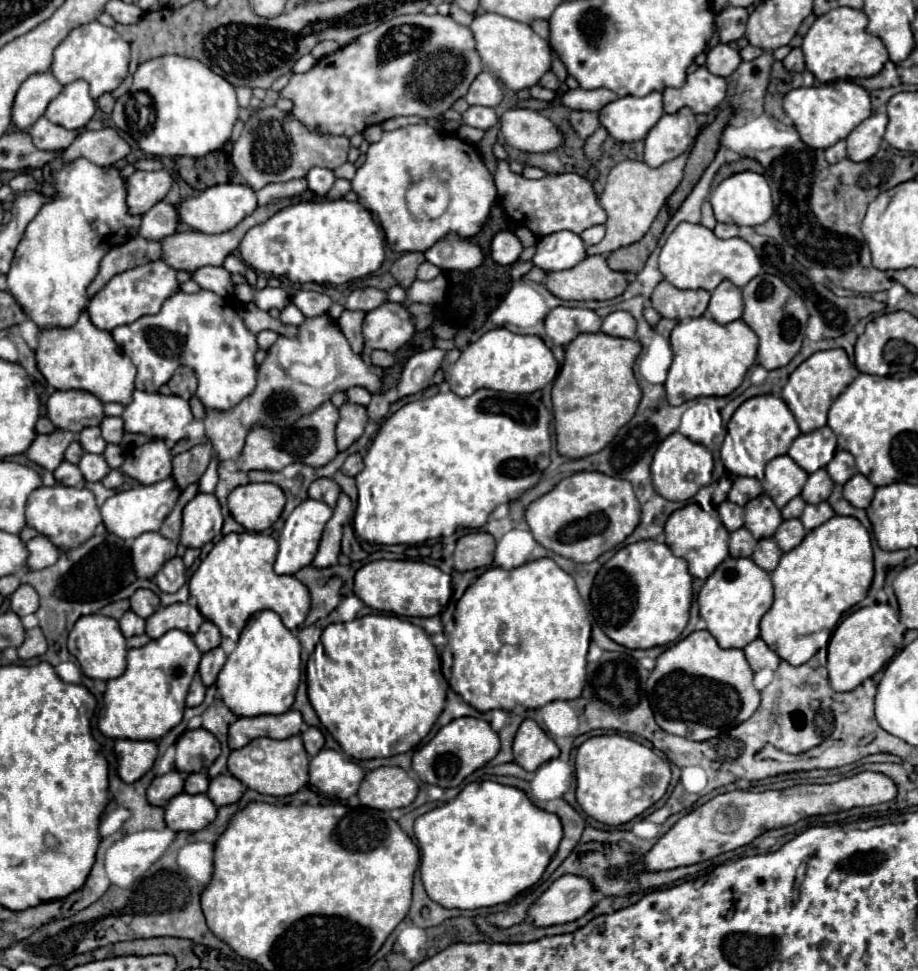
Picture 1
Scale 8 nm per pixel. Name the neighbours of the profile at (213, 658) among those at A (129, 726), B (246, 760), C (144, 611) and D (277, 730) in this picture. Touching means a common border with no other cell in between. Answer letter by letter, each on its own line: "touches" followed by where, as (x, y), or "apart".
A: touches (199, 663)
B: apart
C: apart
D: apart

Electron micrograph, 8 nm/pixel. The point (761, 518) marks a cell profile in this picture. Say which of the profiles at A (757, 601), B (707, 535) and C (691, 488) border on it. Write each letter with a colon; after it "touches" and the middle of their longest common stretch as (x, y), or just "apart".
A: apart
B: apart
C: apart

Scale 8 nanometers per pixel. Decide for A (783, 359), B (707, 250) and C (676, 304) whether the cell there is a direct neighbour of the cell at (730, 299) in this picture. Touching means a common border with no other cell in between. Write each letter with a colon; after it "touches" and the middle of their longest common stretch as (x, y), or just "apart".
A: touches (742, 302)
B: touches (727, 280)
C: touches (708, 304)

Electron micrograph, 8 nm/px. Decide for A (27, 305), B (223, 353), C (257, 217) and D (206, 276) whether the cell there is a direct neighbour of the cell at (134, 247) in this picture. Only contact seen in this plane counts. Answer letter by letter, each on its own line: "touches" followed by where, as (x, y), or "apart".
A: touches (101, 259)
B: apart
C: touches (159, 250)
D: apart

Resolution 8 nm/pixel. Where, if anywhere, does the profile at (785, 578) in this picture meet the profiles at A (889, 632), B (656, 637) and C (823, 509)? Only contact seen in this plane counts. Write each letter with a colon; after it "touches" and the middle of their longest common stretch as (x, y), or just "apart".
A: touches (832, 634)
B: apart
C: touches (821, 524)

